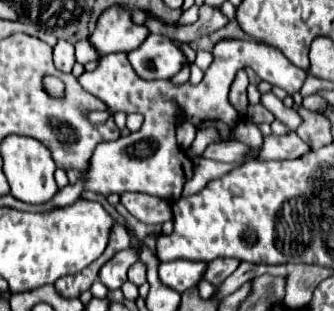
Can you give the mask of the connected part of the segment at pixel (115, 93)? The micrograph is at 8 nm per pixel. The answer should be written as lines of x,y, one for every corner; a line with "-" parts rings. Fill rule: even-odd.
225,38
225,40
221,40
221,42
217,42
217,44
215,44
215,48
213,48
213,62
211,62
211,66
209,66
209,68
205,70
205,76
203,76
203,80
201,80
201,82
199,82
197,86
191,86
191,84
181,84
181,86
173,86
173,84
171,84
169,80
143,80
143,78
139,78
139,76
135,74
135,70
133,70
133,66
129,64
129,60
127,60
127,52
115,52
115,54
107,54
107,56
103,56
103,58
99,60
99,66
97,66
97,68
95,68
93,72
83,72
83,74
81,74
81,76
77,78
77,80
79,80
79,84
81,84
81,86
83,86
83,88
85,88
85,90
87,90
89,94
93,94
93,96
97,96
99,100
103,100
103,102
107,104
108,109
106,111
102,111
102,112
107,112
107,116
110,116
115,112
125,112
126,114
137,112
139,114
143,114
143,118
145,118
145,122
143,122
143,126
141,126
141,130
139,130
139,132
133,132
133,134
127,134
127,136
123,136
123,138
119,138
119,140
115,140
115,142
107,142
107,144
99,144
99,146
95,148
95,152
93,152
93,156
91,156
91,160
89,160
89,166
87,166
87,170
85,170
85,172
83,172
83,174
81,174
81,176
77,178
77,182
75,182
75,184
67,184
65,188
61,188
61,190
59,190
59,192
57,192
57,194
55,194
55,196
53,196
53,198
49,200
49,202
43,202
43,204
41,204
39,208
37,208
37,212
45,212
45,210
51,210
51,208
59,208
59,206
69,206
69,204
71,204
71,202
75,202
75,200
77,200
77,198
81,196
81,192
85,192
85,190
91,190
91,192
99,192
99,194
103,194
103,196
107,196
107,194
113,194
113,192
115,192
115,194
121,194
121,192
145,192
145,194
151,194
151,196
157,196
157,198
163,198
163,200
171,200
171,202
175,202
175,200
177,200
177,198
181,196
181,190
183,190
184,184
193,175
193,170
191,170
191,166
187,166
187,170
185,170
185,154
183,154
183,152
181,152
181,148
177,146
177,138
175,138
175,124
177,124
177,122
181,122
181,120
185,120
185,122
191,122
191,124
193,124
193,126
197,126
197,128
207,128
207,126
217,126
217,128
219,128
219,132
223,132
223,136
225,136
225,138
229,138
229,132
231,132
231,130
235,128
235,124
237,124
237,120
239,120
239,116
237,116
237,112
235,112
235,108
233,108
233,106
229,104
229,100
227,100
227,92
229,92
229,86
231,86
231,82
233,82
233,78
235,78
235,72
237,72
237,70
245,69
247,68
247,66
251,66
251,68
254,69
254,71
260,77
261,80
266,81
272,84
273,86
278,86
286,90
289,95
298,92
303,86
304,81
307,77
307,72
305,72
305,70
301,70
301,68
297,68
297,66
293,64
293,62
289,62
289,58
285,58
285,54
283,54
283,52
281,52
279,48
275,48
275,46
269,46
269,44
259,44
259,42
253,42
253,40
229,40
229,38

